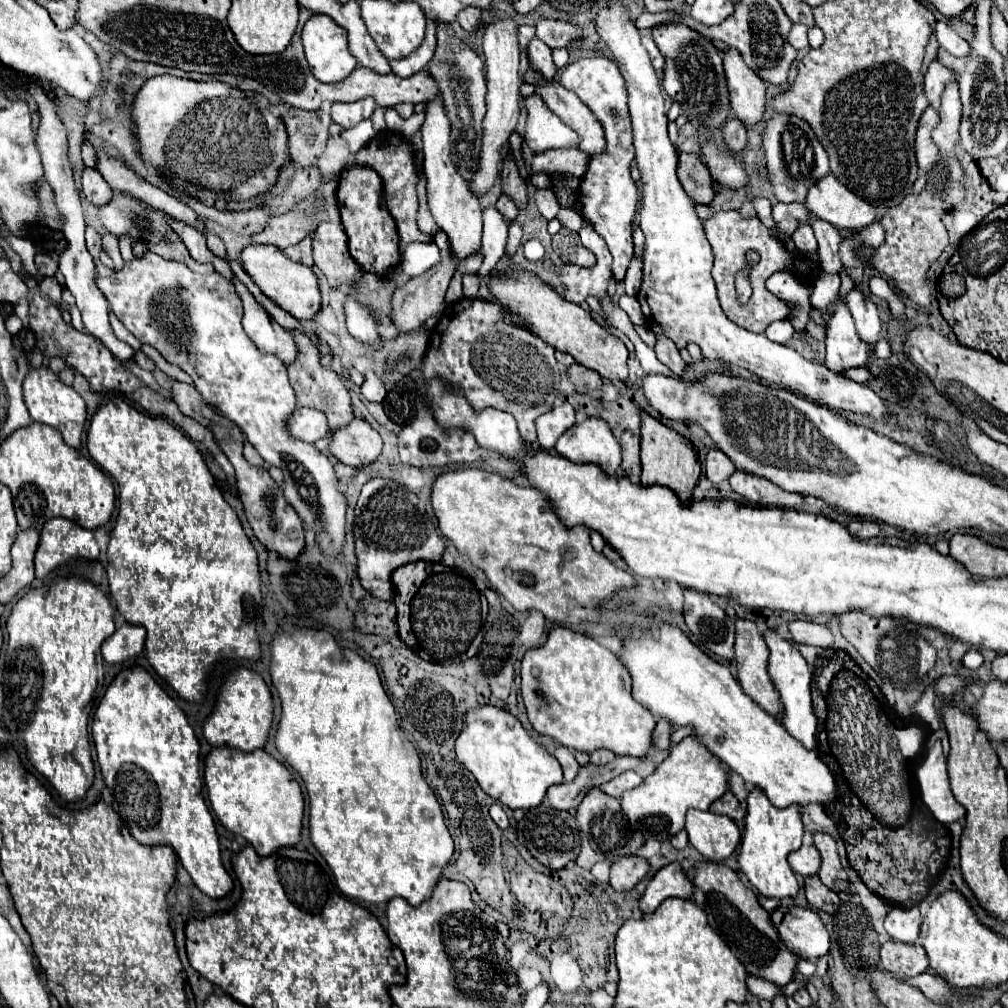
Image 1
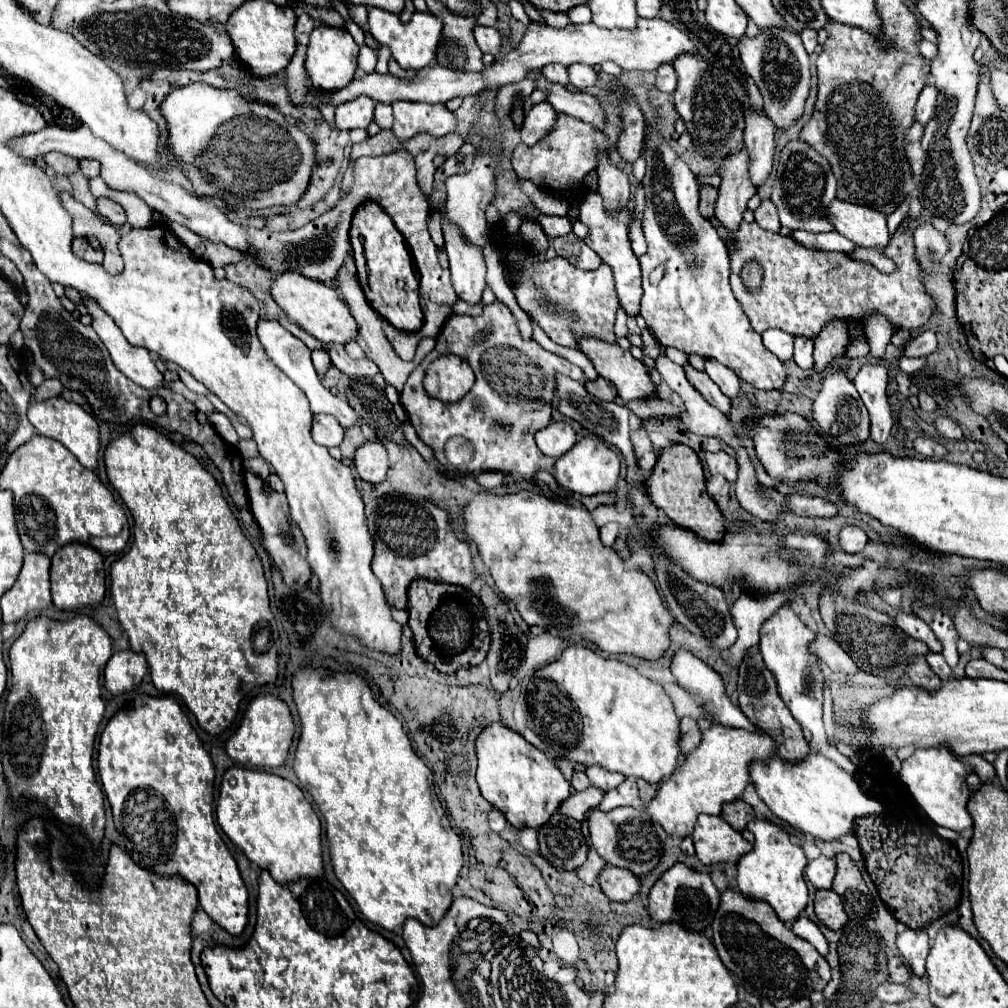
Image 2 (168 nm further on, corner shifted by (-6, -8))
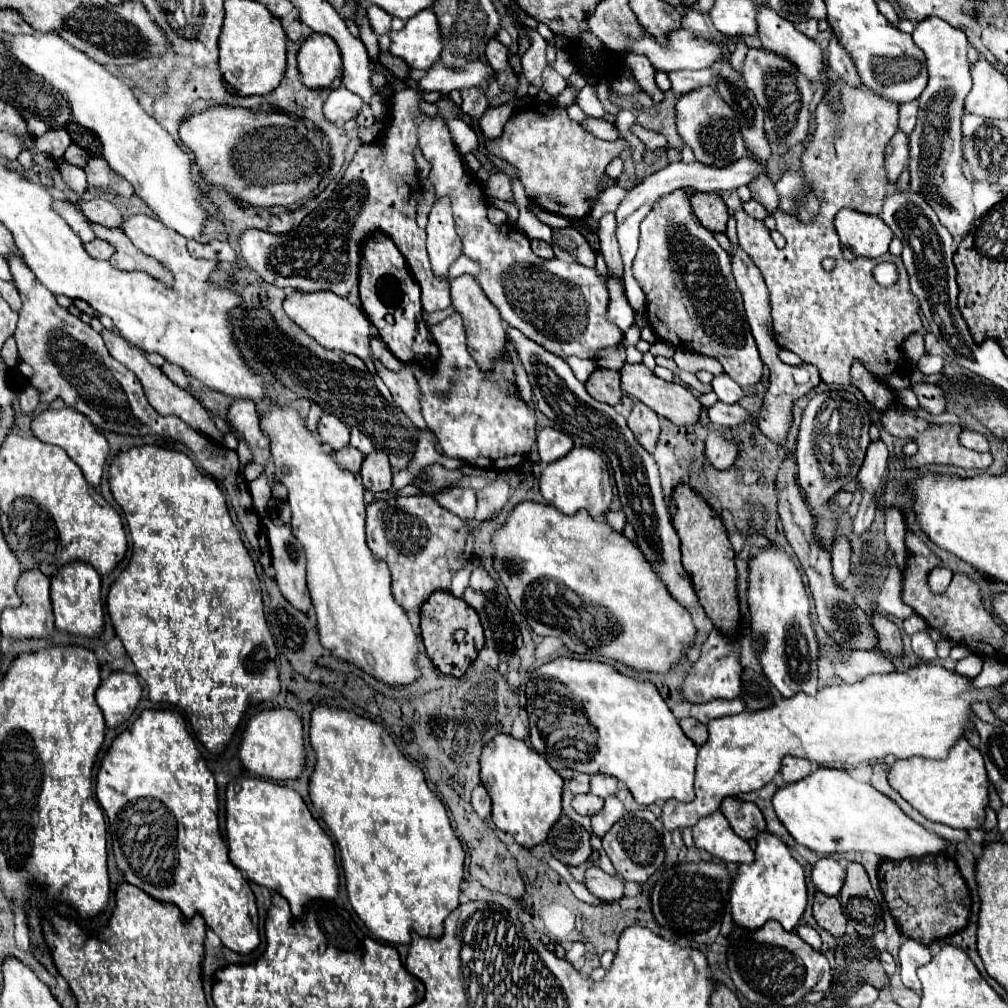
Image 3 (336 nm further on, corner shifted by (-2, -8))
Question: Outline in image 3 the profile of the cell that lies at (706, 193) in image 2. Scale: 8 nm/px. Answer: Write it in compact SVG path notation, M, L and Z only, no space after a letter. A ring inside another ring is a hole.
M692 193L690 195L692 211L700 219L700 223L718 233L726 233L728 223L728 207L720 199L718 193Z

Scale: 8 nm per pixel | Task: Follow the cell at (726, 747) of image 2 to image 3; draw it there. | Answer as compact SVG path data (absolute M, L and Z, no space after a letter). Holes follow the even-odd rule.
M922 663L922 665L910 667L908 671L872 675L872 677L866 677L866 681L858 681L852 685L840 683L832 687L830 685L818 687L816 695L796 693L792 697L780 697L778 701L770 705L770 709L762 709L760 713L742 711L738 715L712 719L708 723L710 737L700 747L700 753L698 753L696 799L690 803L680 803L676 799L670 799L662 807L662 817L660 817L662 825L666 831L694 827L698 819L718 811L722 799L762 789L780 771L780 763L786 755L804 757L814 763L840 761L848 765L860 765L860 763L872 763L872 761L876 763L876 761L882 761L886 755L894 755L896 759L906 759L914 755L944 759L948 755L948 749L956 743L956 739L964 737L964 729L972 725L970 703L974 701L1000 703L1000 693L994 687L972 689L970 681L972 679L956 675L944 669L942 665Z

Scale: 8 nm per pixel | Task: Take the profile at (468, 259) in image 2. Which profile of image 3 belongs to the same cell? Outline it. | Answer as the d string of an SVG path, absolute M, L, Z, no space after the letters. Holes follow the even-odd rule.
M462 275L462 277L452 279L450 289L452 289L452 305L462 315L462 321L464 321L464 329L468 337L468 351L476 359L478 367L484 373L490 373L494 369L494 361L504 357L506 331L502 327L502 317L498 309L488 301L488 297L484 295L484 291L480 289L480 285L476 283L472 275Z

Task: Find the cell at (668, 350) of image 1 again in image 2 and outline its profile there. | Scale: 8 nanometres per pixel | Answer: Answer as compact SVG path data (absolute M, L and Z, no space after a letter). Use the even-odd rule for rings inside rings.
M684 363L682 367L684 367L684 371L686 371L688 381L694 385L694 389L696 389L712 407L720 409L722 413L728 413L728 411L730 411L730 399L720 391L720 387L718 387L704 371L694 369L690 363Z

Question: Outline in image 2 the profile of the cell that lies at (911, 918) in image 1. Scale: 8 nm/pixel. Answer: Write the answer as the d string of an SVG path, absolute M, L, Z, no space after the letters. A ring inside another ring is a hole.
M906 929L902 933L898 933L896 937L896 947L900 951L900 955L906 959L906 963L910 965L912 973L916 975L924 975L924 963L930 951L930 939L926 935L926 929Z

